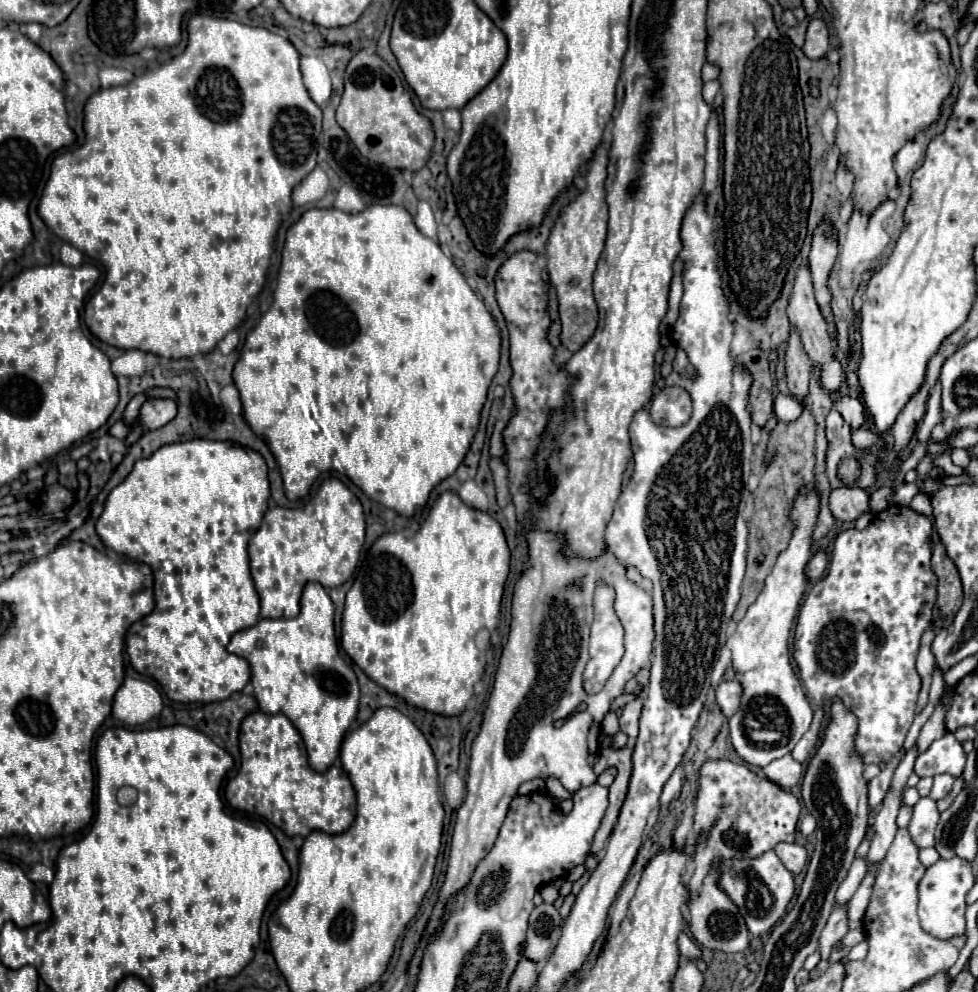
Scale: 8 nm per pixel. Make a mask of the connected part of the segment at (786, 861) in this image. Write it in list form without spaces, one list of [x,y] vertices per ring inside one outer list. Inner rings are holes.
[[[780,842],[780,846],[776,846],[774,850],[778,854],[778,858],[782,860],[782,864],[792,872],[792,874],[800,874],[804,864],[806,864],[806,848],[800,846],[800,844],[786,844],[786,842]]]

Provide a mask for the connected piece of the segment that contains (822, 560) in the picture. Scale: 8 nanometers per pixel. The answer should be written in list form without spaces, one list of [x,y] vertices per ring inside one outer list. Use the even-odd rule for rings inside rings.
[[[818,552],[810,562],[808,562],[808,568],[806,568],[806,574],[812,582],[816,582],[824,572],[826,572],[826,566],[828,566],[828,558],[824,552]]]

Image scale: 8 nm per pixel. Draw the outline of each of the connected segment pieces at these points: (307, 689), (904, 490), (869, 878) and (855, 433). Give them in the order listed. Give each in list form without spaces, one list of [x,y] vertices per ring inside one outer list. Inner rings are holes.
[[[310,582],[304,588],[302,600],[300,600],[300,614],[296,618],[260,620],[256,626],[242,630],[240,634],[234,634],[228,644],[228,650],[250,662],[254,698],[258,700],[260,710],[264,714],[284,714],[296,726],[296,730],[300,732],[306,744],[310,768],[316,772],[326,772],[332,766],[332,762],[338,758],[340,744],[356,720],[358,698],[360,698],[356,674],[344,662],[338,650],[338,638],[336,638],[336,626],[334,626],[334,604],[326,594],[326,590],[318,582]]]
[[[920,480],[914,482],[914,484],[904,484],[902,488],[896,490],[896,494],[894,494],[894,502],[896,502],[896,504],[904,504],[904,506],[908,506],[910,500],[912,500],[918,492],[920,492]]]
[[[870,870],[862,884],[858,886],[856,894],[852,896],[850,904],[848,904],[848,918],[852,920],[850,922],[850,928],[860,928],[862,926],[862,918],[866,914],[866,908],[868,908],[868,902],[870,902],[870,896],[872,896],[872,886],[874,886],[874,878],[876,878],[876,872]]]
[[[860,428],[852,430],[852,442],[856,448],[872,448],[872,446],[886,446],[886,440],[882,434],[878,434],[874,428]]]

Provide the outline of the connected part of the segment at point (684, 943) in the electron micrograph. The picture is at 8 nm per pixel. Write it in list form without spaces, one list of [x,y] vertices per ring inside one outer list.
[[[688,932],[680,934],[680,940],[678,940],[678,946],[680,946],[680,954],[682,958],[686,960],[700,960],[702,958],[702,950],[696,946],[696,942],[688,936]]]

